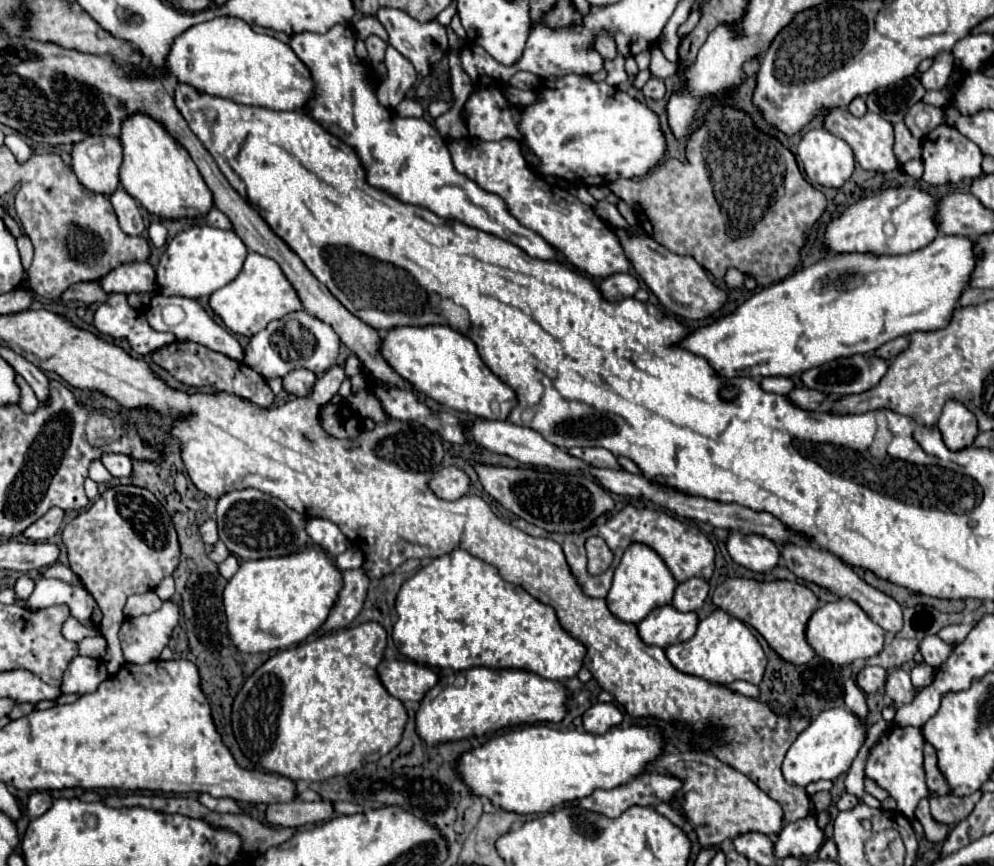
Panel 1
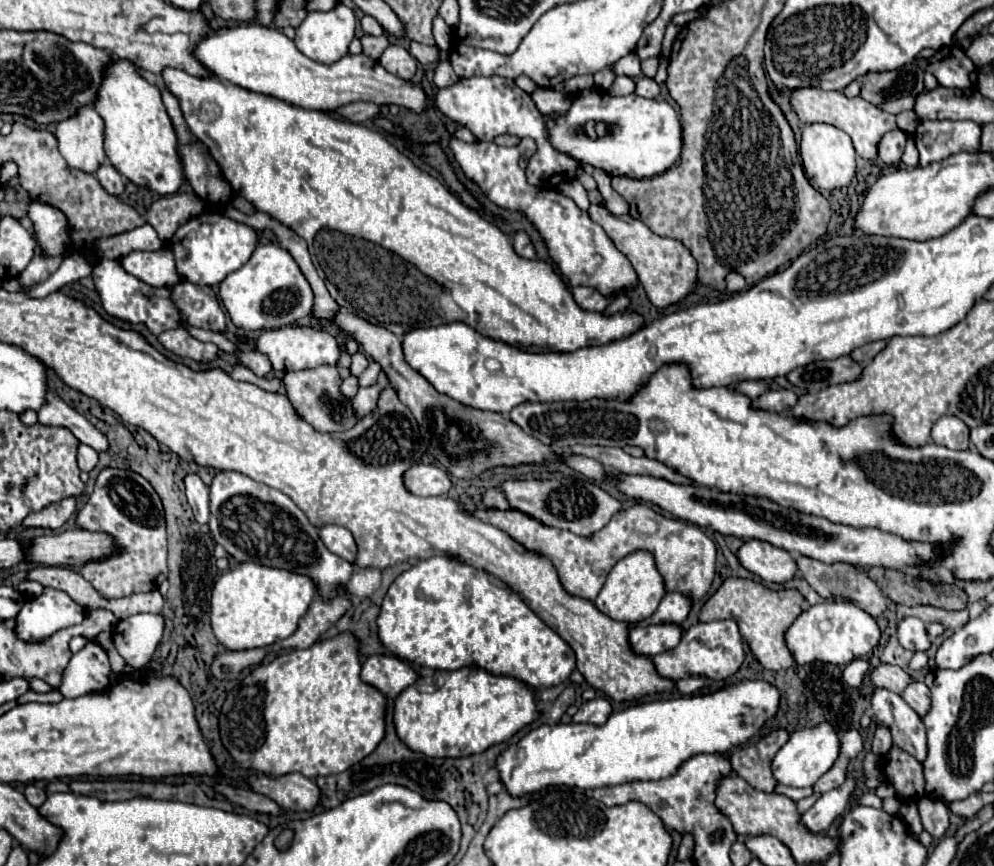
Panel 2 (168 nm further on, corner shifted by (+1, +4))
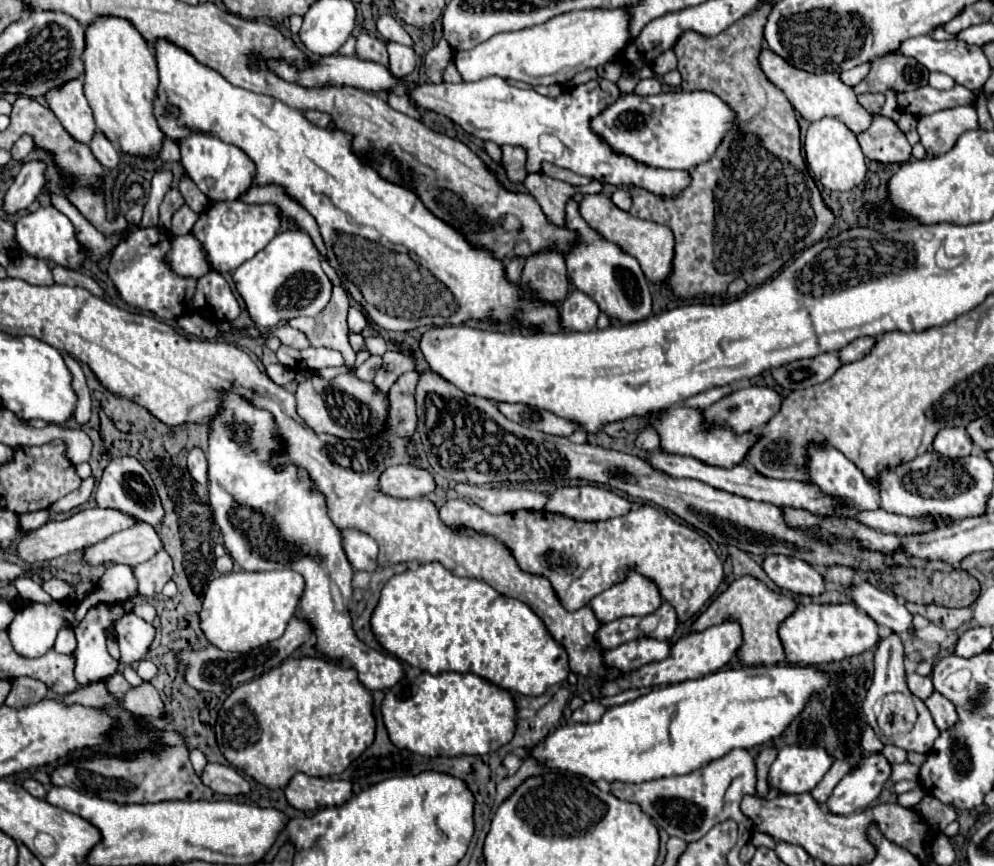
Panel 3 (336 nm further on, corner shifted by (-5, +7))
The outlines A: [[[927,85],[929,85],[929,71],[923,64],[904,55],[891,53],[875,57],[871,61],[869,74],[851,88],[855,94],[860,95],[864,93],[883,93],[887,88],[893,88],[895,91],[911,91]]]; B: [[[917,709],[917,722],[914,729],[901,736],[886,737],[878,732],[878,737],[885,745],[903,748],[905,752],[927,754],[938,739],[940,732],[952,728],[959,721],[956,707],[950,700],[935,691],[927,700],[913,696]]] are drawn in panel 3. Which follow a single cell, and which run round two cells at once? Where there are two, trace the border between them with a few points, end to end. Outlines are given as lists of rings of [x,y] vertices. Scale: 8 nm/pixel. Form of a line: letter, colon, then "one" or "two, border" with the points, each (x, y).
A: one
B: two, border (924, 701), (933, 722), (940, 731)

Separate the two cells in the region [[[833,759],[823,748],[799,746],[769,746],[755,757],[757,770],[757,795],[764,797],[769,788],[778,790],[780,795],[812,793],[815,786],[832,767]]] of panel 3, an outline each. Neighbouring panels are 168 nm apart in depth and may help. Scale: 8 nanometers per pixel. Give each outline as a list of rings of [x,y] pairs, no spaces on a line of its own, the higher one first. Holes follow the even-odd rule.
[[[780,746],[776,759],[768,771],[769,788],[778,790],[780,795],[800,795],[812,793],[815,786],[832,767],[833,759],[823,748]]]
[[[769,746],[764,750],[762,749],[761,752],[759,752],[759,754],[755,757],[757,770],[757,795],[759,797],[764,797],[768,794],[768,771],[770,769],[770,765],[773,764],[773,760],[776,759],[778,751],[778,747]]]

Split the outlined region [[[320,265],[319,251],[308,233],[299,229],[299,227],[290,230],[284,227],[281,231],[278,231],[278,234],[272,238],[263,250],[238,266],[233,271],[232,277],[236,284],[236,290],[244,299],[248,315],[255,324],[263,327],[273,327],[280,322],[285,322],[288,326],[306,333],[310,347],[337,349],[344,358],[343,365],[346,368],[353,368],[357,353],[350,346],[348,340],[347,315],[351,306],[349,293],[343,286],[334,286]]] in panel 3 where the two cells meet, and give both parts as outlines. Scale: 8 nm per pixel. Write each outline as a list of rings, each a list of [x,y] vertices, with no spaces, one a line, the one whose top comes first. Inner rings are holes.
[[[284,227],[263,250],[238,266],[232,277],[250,318],[257,325],[273,327],[291,318],[316,316],[327,308],[333,283],[320,265],[319,251],[308,233]]]
[[[334,286],[330,303],[323,312],[311,317],[296,317],[285,322],[288,326],[306,333],[310,347],[337,349],[344,358],[344,366],[353,368],[355,350],[348,340],[347,315],[350,308],[349,293],[343,286]]]

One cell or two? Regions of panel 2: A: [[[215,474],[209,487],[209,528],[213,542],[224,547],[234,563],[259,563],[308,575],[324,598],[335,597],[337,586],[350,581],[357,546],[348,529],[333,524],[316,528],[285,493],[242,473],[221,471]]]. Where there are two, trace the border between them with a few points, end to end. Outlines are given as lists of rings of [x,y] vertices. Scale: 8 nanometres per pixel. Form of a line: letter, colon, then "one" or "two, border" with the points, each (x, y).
A: two, border (319, 528), (317, 535), (321, 542), (330, 551), (352, 562)

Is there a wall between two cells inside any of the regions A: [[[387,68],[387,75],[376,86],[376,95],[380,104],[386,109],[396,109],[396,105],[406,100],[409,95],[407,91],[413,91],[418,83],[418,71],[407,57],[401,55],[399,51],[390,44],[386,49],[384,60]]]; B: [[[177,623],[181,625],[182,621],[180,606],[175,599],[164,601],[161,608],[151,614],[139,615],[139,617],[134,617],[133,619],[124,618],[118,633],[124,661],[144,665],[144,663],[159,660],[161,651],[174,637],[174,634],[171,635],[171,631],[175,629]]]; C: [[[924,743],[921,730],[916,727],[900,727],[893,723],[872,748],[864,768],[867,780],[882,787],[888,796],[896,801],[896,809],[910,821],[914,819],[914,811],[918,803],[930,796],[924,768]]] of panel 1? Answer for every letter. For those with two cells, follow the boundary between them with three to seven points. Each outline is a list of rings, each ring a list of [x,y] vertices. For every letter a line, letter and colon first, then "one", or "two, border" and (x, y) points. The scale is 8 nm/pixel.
A: one
B: one
C: one

